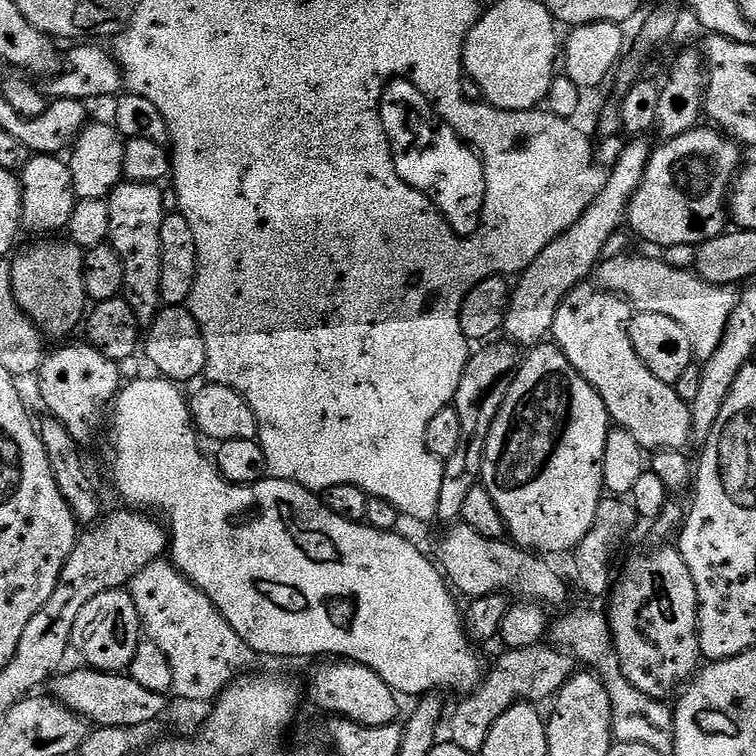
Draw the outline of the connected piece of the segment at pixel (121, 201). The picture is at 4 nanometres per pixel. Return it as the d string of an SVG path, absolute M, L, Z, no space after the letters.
M133 180L121 182L107 197L110 206L110 247L124 260L124 291L122 298L134 310L141 325L150 326L162 311L162 250L160 235L165 213L162 206L164 188L154 184L139 184Z

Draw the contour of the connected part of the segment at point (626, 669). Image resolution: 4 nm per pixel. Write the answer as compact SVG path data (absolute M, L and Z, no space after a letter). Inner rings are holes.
M679 547L656 548L645 556L636 556L624 568L624 577L615 581L610 592L612 605L606 608L608 625L612 627L612 645L620 659L622 674L633 689L652 700L675 697L696 675L702 664L698 634L698 590Z

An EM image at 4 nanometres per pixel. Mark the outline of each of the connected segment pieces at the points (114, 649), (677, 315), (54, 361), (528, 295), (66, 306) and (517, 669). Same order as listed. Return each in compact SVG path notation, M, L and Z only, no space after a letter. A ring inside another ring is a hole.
M127 590L98 594L82 606L74 622L71 647L81 656L83 663L98 672L119 672L131 669L134 650L142 639L140 615Z
M610 256L595 269L599 287L623 296L636 312L666 314L666 318L674 318L674 322L686 330L686 338L690 338L693 357L700 362L710 359L722 342L738 299L737 293L722 284L707 284L695 271L672 269L660 258L635 260L632 256Z
M72 342L61 343L64 344L61 348L56 348L53 352L51 349L44 357L38 373L40 400L49 408L48 412L69 431L76 443L85 446L91 442L92 435L99 428L101 431L106 409L115 401L116 393L122 387L121 365L106 358L106 354L102 354L102 350L98 350L93 344L68 343Z
M632 138L627 141L628 145L621 150L620 157L616 160L616 165L610 168L608 184L604 191L596 197L596 203L582 214L582 218L578 218L578 222L574 222L574 226L570 226L568 232L557 236L554 242L550 242L550 246L546 246L546 250L542 250L542 254L538 254L538 258L534 258L534 262L530 262L528 268L519 273L517 280L520 281L514 284L514 287L511 289L504 327L502 329L503 335L508 335L505 337L511 343L519 346L521 349L531 350L537 344L545 343L551 337L554 318L558 314L558 306L562 306L564 299L579 284L585 283L593 275L594 269L601 263L602 257L605 255L604 247L611 242L612 235L619 230L620 224L622 228L622 225L625 223L630 202L646 174L648 160L652 157L654 151L653 145L648 145L648 142L644 138Z
M48 238L43 242L32 242L36 244L32 244L29 246L25 252L17 251L15 253L16 260L13 259L11 261L12 266L12 277L14 278L14 298L18 302L18 306L23 310L23 312L29 316L33 322L36 324L36 327L40 329L41 332L44 333L45 337L52 338L52 336L64 336L60 338L68 338L72 331L75 330L76 327L81 327L82 321L86 316L86 307L84 308L84 304L86 305L86 293L84 290L84 258L86 255L85 249L79 248L77 244L73 244L71 239L68 238Z
M544 642L534 648L504 650L501 653L496 665L489 672L487 669L486 675L481 679L480 687L465 695L456 705L450 740L451 743L462 746L462 750L470 754L483 753L486 738L490 738L494 722L498 722L498 718L502 718L506 710L510 710L521 701L551 701L556 693L562 690L564 683L574 675L574 661L571 655Z

